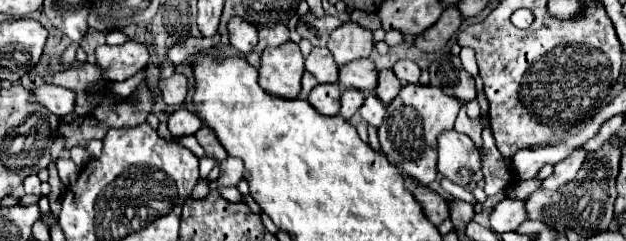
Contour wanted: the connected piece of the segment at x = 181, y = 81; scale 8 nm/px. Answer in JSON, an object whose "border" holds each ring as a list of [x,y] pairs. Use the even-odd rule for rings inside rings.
{"border":[[[175,73],[169,79],[163,79],[159,83],[159,89],[161,89],[163,101],[167,105],[179,105],[179,103],[183,103],[185,93],[187,93],[187,79],[183,75]]]}

